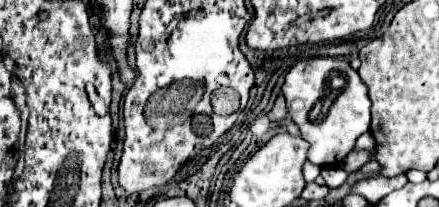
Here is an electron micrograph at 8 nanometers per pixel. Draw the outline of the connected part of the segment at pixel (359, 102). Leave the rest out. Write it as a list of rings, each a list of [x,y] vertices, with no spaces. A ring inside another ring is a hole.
[[[313,58],[313,60],[301,60],[297,62],[285,76],[283,84],[283,94],[287,98],[287,110],[293,118],[293,122],[299,126],[301,136],[311,144],[309,148],[309,162],[317,166],[335,166],[341,164],[343,158],[353,150],[355,140],[369,132],[369,112],[371,112],[371,100],[367,86],[359,78],[357,70],[349,66],[349,62],[339,60],[339,58]]]

